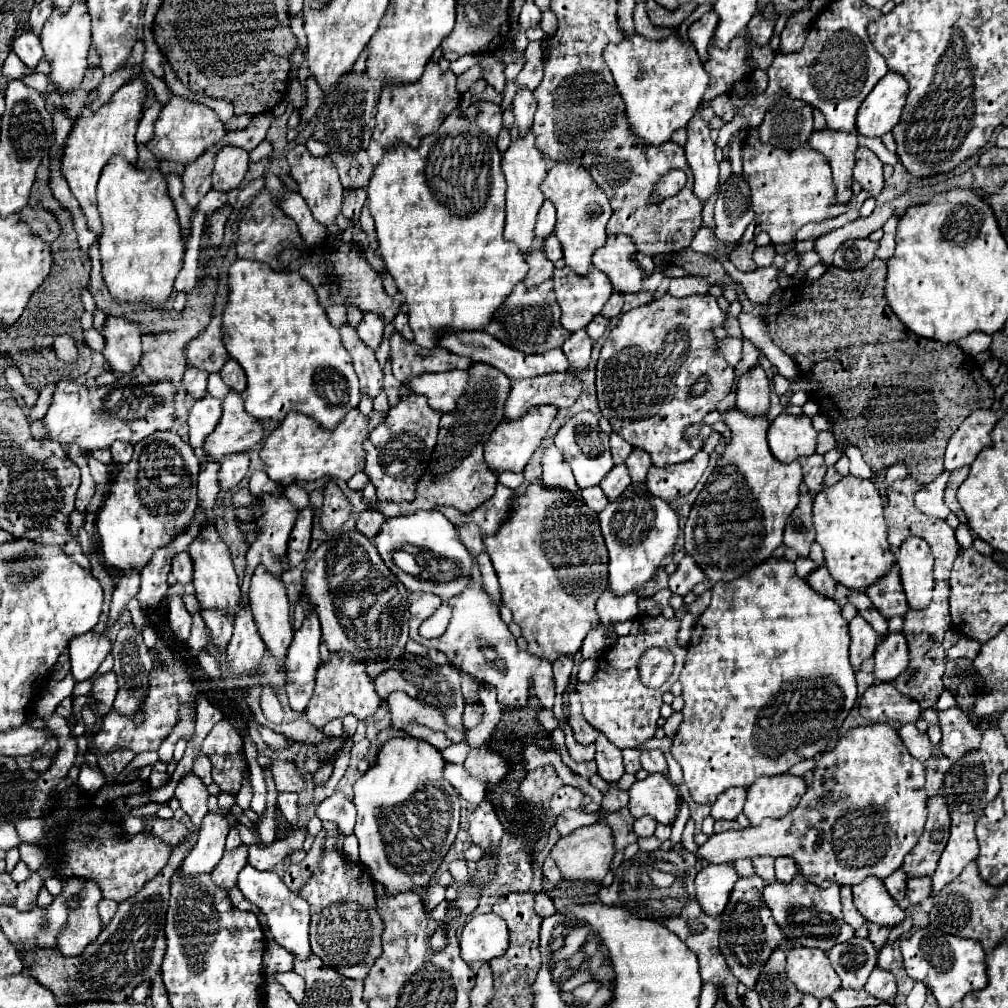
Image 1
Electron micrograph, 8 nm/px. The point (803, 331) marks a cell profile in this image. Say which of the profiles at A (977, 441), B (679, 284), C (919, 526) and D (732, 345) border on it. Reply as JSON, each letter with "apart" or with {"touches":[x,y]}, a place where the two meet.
{"A":{"touches":[956,430]},"B":{"touches":[702,276]},"C":{"touches":[915,479]},"D":"apart"}

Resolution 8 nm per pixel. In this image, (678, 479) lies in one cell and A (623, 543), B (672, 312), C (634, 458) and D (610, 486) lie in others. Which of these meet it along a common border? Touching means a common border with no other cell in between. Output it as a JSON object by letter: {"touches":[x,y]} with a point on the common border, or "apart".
{"A":{"touches":[656,494]},"B":{"touches":[678,462]},"C":{"touches":[646,473]},"D":"apart"}

